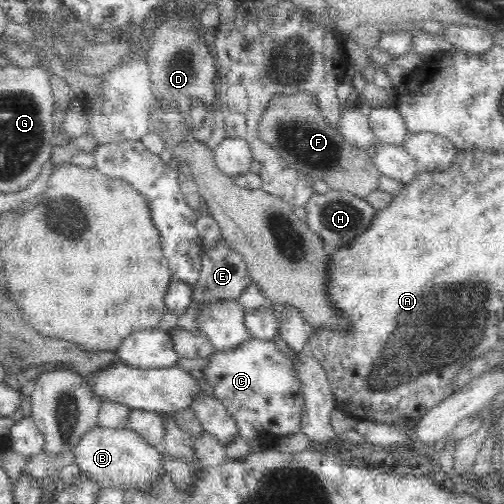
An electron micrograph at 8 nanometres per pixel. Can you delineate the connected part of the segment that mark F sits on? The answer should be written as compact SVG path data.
M306 92L276 95L269 102L258 130L260 138L273 148L288 165L314 179L327 182L332 190L346 191L366 198L378 188L380 172L364 149L344 139L344 135L324 119L319 99Z

